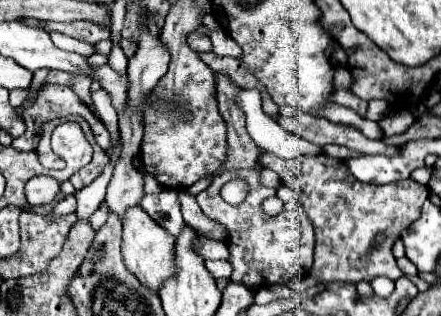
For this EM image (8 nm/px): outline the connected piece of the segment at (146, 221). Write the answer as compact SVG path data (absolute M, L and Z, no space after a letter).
M139 206L129 208L121 224L123 224L121 252L123 252L125 266L139 278L141 284L157 292L161 282L175 272L175 238L163 228L159 228L159 224L155 224L155 220L151 220L147 212L143 212L143 208Z

